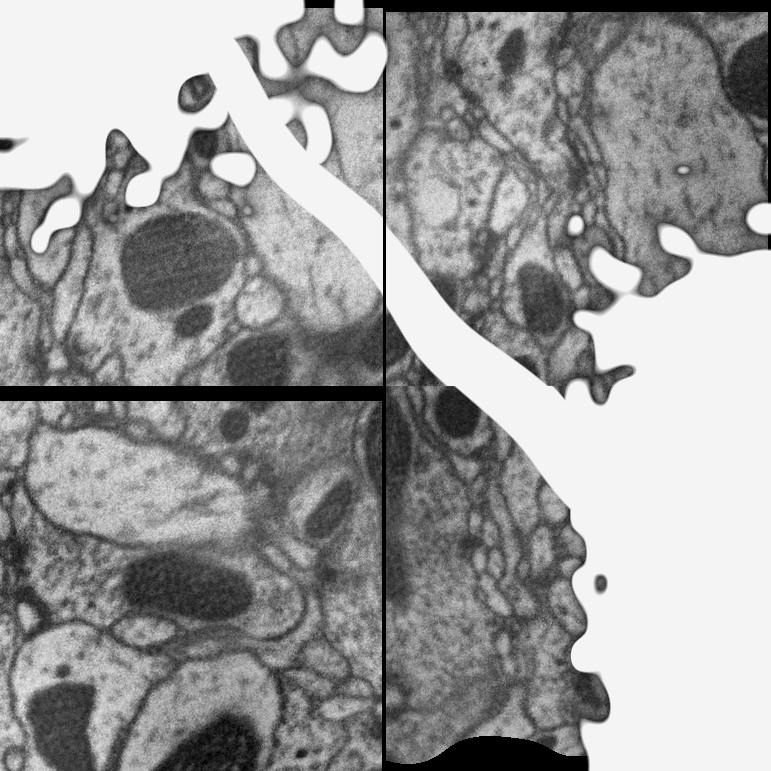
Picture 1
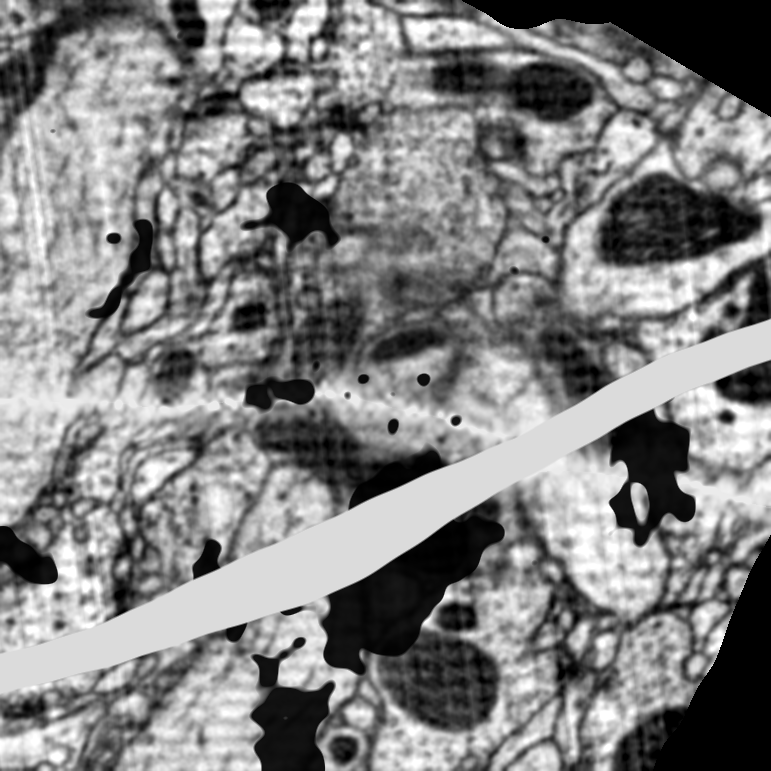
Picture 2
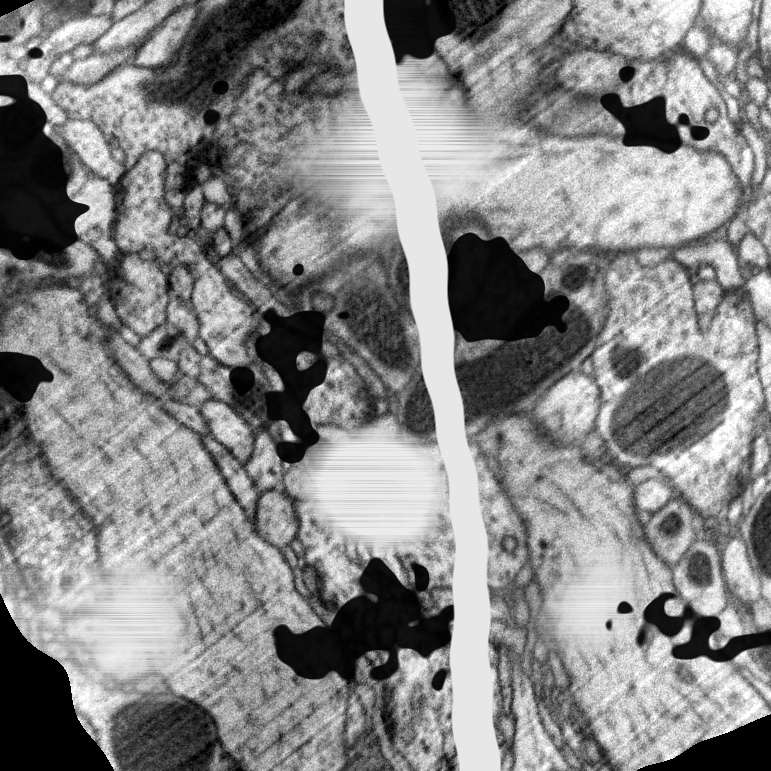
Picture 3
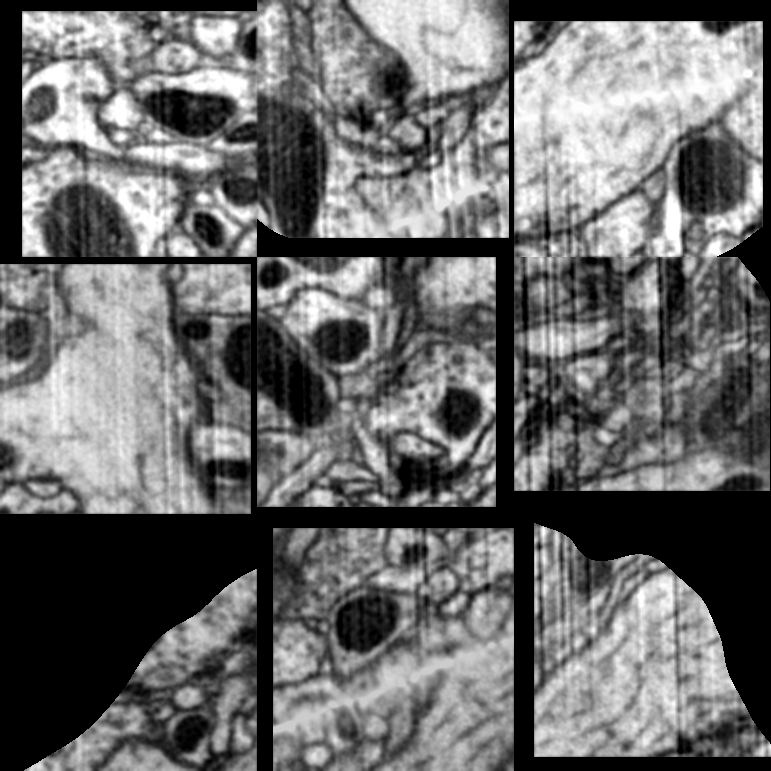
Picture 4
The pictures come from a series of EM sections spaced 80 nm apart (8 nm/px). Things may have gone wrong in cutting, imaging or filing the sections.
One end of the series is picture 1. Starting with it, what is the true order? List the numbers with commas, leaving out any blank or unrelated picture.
1, 2, 3, 4

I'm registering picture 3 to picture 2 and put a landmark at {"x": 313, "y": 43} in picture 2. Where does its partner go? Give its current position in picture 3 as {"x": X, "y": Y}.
{"x": 111, "y": 156}

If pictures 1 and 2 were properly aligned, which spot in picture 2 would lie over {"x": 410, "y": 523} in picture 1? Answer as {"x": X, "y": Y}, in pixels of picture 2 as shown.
{"x": 357, "y": 256}

